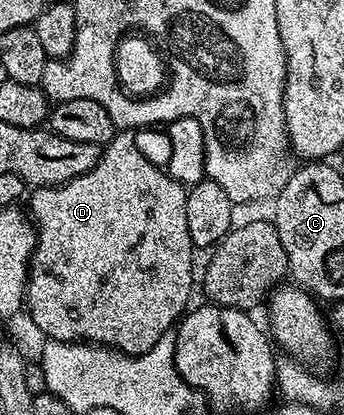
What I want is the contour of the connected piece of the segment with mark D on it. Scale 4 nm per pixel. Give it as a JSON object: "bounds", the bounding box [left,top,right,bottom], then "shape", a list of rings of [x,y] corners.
{"bounds":[24,131,195,355],"shape":[[[118,131],[109,140],[108,145],[101,151],[99,163],[91,171],[63,183],[62,185],[50,185],[37,187],[32,190],[28,198],[28,212],[37,230],[37,246],[33,252],[33,260],[29,262],[29,284],[25,287],[24,304],[29,309],[29,317],[33,325],[41,333],[46,333],[46,338],[55,341],[80,341],[103,345],[107,349],[116,349],[118,353],[140,355],[146,353],[164,333],[170,332],[185,316],[190,308],[189,296],[193,293],[193,253],[195,246],[191,235],[187,231],[187,189],[180,181],[169,176],[164,168],[161,169],[155,162],[149,161],[149,157],[137,146],[137,141],[132,132]]]}

